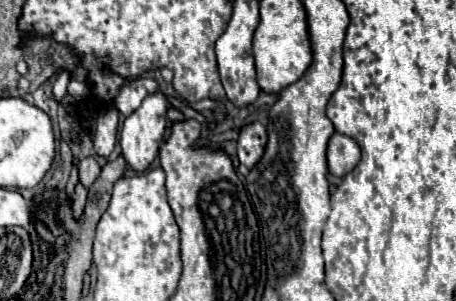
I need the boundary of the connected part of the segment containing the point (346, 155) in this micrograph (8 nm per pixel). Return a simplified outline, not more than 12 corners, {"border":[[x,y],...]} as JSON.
{"border":[[342,133],[328,141],[328,171],[350,173],[360,161],[358,143]]}

